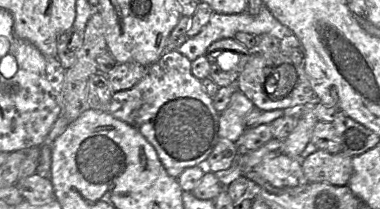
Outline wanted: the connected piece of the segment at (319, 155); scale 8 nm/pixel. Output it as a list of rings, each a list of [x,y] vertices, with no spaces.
[[[317,149],[301,160],[305,177],[311,183],[328,183],[331,185],[347,185],[352,174],[352,157],[342,150],[329,153]]]

